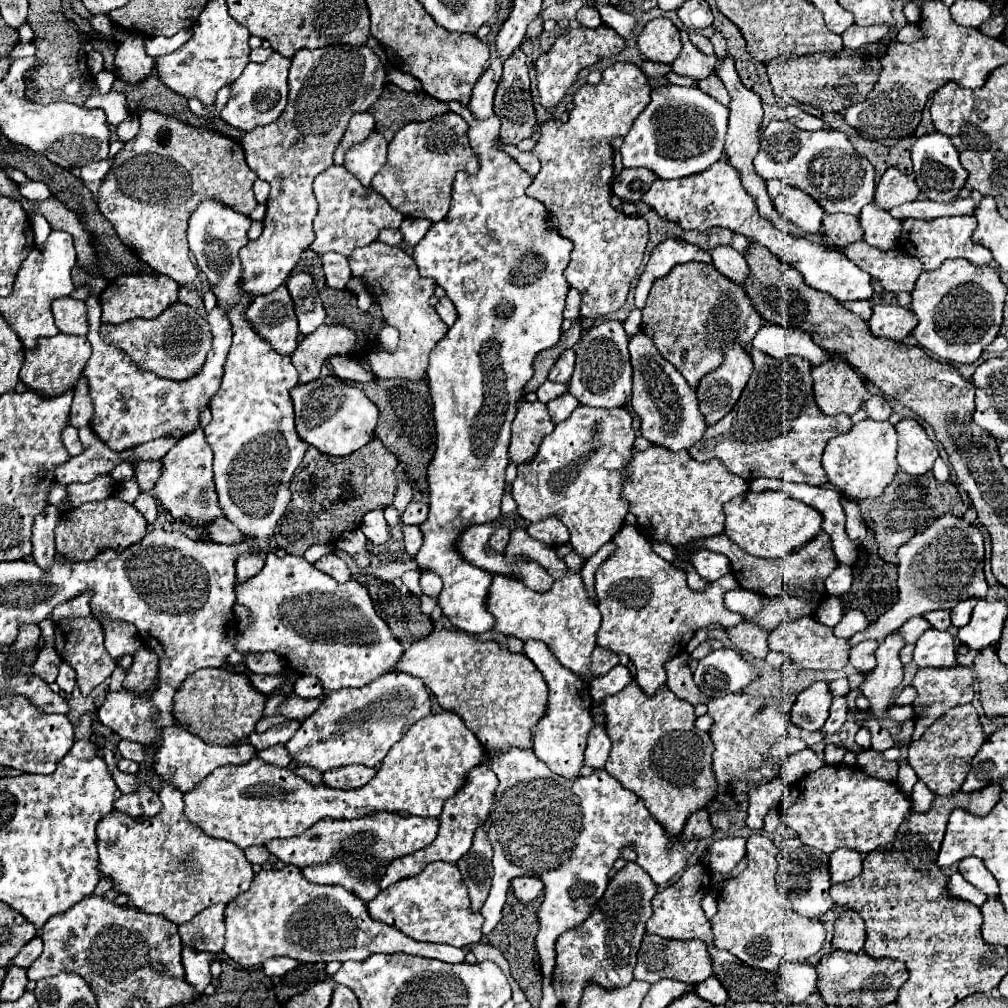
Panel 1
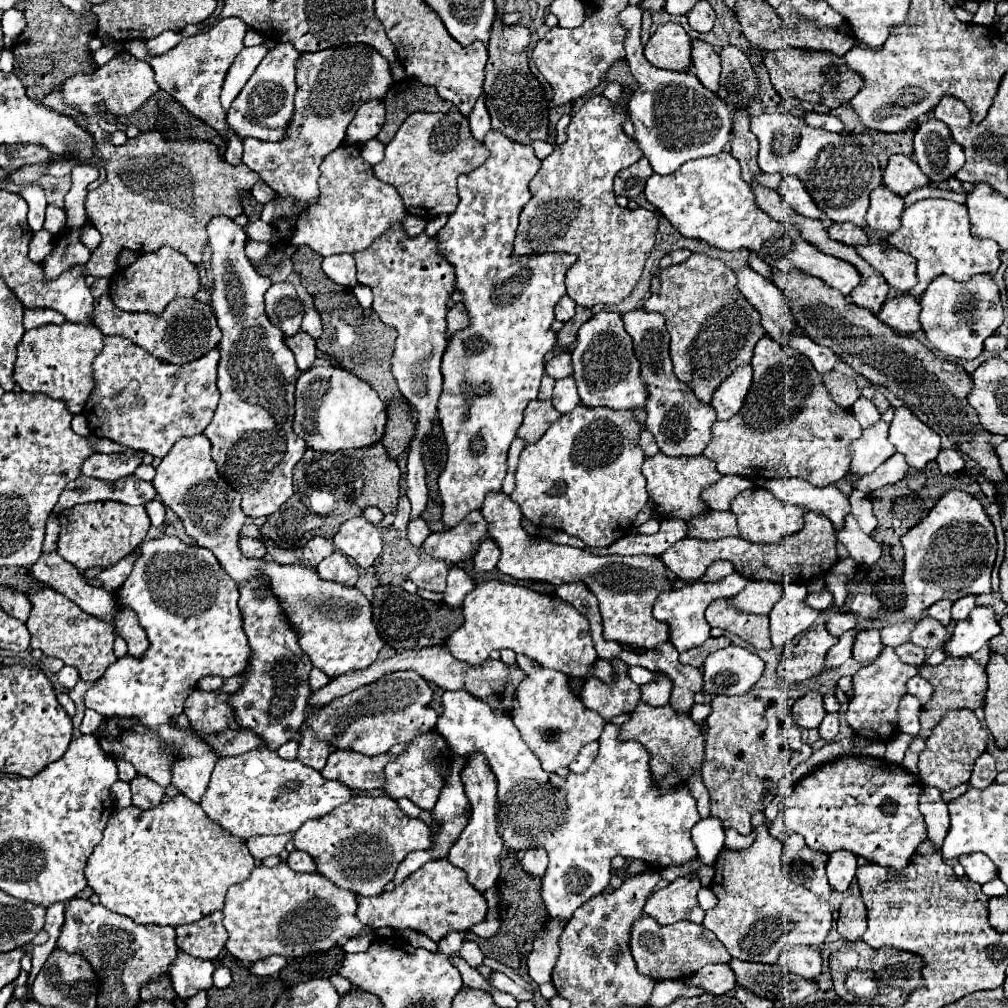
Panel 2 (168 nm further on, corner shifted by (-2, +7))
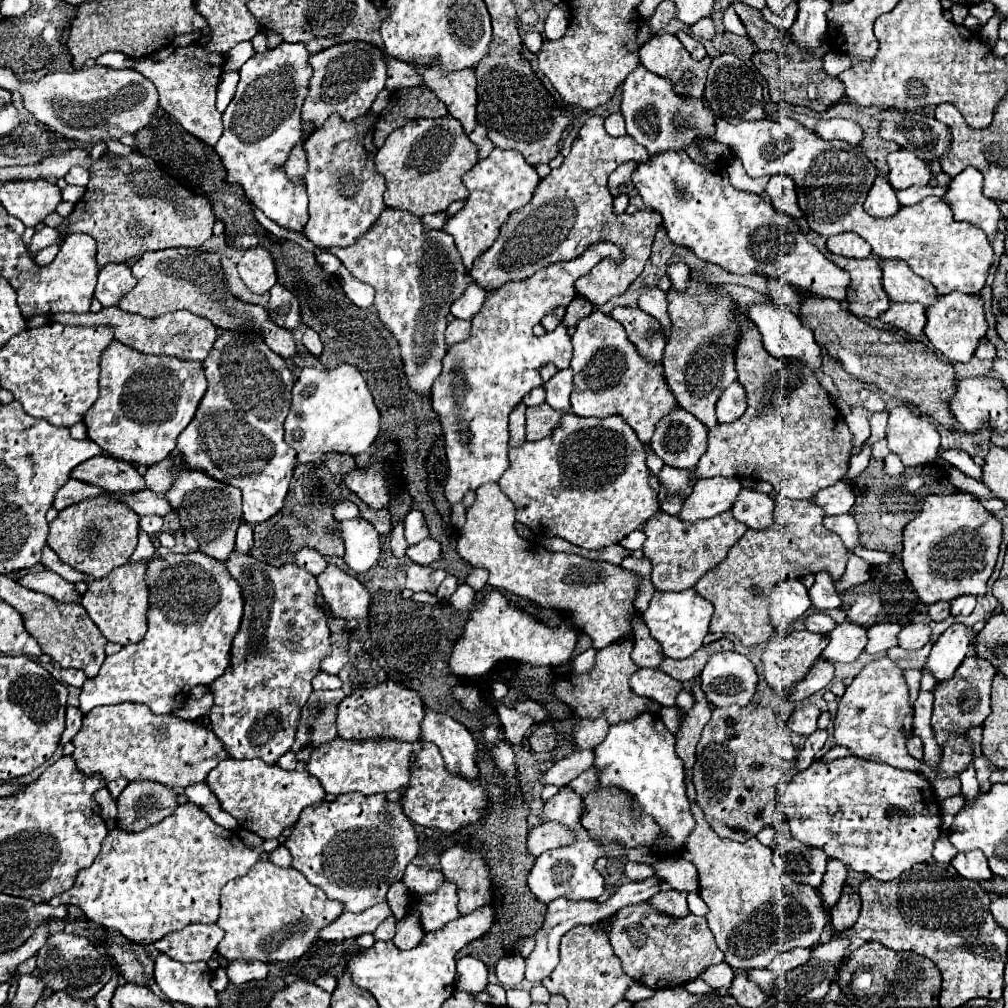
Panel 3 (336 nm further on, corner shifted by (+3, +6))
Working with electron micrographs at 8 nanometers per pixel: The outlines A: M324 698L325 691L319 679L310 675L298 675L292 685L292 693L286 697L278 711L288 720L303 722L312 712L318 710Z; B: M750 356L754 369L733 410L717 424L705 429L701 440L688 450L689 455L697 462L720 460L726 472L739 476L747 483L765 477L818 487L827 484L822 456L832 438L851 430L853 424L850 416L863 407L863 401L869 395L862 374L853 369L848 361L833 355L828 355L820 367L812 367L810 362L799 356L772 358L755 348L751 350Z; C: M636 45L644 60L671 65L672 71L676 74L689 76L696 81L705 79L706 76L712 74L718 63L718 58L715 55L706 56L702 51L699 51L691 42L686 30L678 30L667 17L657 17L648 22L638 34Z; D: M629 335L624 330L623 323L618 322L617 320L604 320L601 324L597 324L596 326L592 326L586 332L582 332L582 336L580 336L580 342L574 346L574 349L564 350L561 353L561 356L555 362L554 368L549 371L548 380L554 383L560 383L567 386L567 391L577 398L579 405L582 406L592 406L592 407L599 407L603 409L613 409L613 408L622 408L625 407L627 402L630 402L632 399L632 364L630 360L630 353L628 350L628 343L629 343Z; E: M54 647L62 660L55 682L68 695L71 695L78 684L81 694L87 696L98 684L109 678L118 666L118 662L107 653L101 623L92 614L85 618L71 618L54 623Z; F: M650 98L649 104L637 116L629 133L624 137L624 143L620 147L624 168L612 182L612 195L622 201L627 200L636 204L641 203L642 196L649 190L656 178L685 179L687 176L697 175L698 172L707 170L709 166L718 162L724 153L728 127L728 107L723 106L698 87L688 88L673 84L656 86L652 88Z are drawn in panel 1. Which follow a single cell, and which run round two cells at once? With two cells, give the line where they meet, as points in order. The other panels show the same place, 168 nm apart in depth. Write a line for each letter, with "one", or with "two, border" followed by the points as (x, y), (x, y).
A: two, border (292, 693), (305, 698), (318, 697), (324, 693)
B: two, border (812, 367), (809, 373), (816, 405), (826, 415), (845, 413), (849, 417)
C: two, border (680, 31), (679, 36), (682, 47), (671, 65)
D: two, border (574, 349), (575, 361), (573, 371), (566, 385)
E: two, border (62, 661), (75, 673), (76, 683)
F: two, border (624, 168), (644, 167), (658, 177)

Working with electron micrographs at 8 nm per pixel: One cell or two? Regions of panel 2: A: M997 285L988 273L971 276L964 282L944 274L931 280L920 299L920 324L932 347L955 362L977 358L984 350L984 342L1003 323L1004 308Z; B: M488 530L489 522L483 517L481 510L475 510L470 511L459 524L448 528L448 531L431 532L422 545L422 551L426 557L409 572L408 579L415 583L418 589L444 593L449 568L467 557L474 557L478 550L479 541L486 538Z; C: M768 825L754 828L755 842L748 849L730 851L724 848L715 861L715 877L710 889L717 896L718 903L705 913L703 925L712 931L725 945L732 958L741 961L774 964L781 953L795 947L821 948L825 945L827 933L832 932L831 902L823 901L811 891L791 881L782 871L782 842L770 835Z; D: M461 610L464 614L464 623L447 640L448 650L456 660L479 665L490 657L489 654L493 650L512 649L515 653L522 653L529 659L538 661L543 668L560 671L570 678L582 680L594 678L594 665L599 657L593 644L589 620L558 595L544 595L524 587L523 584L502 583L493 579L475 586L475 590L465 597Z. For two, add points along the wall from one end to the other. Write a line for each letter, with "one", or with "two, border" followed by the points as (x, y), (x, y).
A: one
B: two, border (426, 556), (438, 558), (452, 565)
C: one
D: one

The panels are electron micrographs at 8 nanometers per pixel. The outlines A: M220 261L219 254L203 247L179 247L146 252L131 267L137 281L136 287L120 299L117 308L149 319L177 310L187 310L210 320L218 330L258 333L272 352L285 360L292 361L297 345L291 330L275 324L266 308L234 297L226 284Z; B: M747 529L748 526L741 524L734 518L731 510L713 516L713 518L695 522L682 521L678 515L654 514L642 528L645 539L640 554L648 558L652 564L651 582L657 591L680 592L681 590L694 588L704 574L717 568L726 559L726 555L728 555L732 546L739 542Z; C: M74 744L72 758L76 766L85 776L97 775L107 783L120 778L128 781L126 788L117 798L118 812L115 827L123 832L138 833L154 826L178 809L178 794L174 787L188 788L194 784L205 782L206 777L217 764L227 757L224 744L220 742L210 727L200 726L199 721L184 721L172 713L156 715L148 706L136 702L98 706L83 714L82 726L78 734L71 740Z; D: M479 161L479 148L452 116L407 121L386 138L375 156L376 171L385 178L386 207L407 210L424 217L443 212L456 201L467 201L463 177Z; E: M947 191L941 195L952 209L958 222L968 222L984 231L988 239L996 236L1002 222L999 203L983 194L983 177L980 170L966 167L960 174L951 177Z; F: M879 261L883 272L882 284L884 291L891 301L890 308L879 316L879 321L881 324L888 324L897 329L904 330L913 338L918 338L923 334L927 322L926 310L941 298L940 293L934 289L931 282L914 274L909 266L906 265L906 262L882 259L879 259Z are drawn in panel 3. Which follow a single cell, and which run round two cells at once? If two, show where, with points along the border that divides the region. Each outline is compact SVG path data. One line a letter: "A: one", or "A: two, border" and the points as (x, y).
A: one
B: one
C: two, border (128, 783), (138, 779), (152, 779), (172, 788)
D: one
E: one
F: two, border (891, 302), (915, 301), (926, 309)

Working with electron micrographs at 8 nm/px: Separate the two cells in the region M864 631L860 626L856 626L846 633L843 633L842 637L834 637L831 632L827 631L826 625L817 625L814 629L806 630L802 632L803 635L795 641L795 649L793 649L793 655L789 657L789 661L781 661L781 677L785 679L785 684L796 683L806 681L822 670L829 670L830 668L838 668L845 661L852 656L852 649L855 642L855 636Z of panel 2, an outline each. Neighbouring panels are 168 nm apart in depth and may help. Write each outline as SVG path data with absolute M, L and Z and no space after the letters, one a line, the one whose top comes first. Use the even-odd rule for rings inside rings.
M817 625L814 629L802 632L795 641L793 655L789 661L781 661L781 677L785 684L806 681L824 670L824 660L838 637L827 631L826 625Z
M856 626L843 633L842 637L838 637L838 642L829 649L827 657L824 660L824 670L838 668L838 666L842 665L842 663L852 656L855 636L861 631L864 631L864 629L861 626Z

